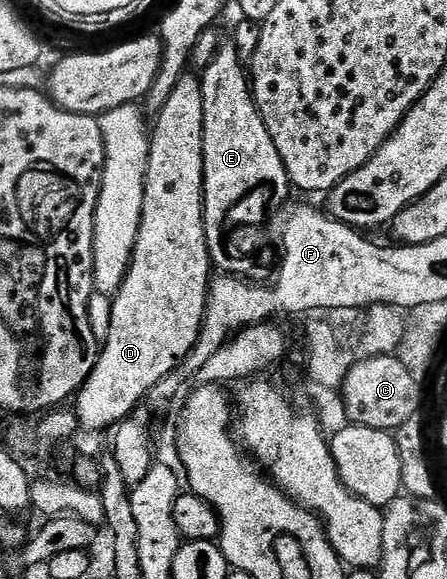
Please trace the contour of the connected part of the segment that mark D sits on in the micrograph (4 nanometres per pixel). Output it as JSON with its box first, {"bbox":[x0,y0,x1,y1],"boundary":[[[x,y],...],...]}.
{"bbox":[76,72,212,431],"boundary":[[[187,72],[152,122],[144,204],[134,255],[126,279],[122,281],[118,293],[113,295],[110,327],[100,346],[98,363],[76,395],[78,425],[83,431],[109,431],[117,427],[133,410],[139,409],[141,402],[138,401],[141,398],[143,401],[150,390],[164,380],[164,376],[181,366],[202,331],[206,295],[212,281],[210,270],[210,249],[204,228],[204,96],[201,77],[197,73]]]}

